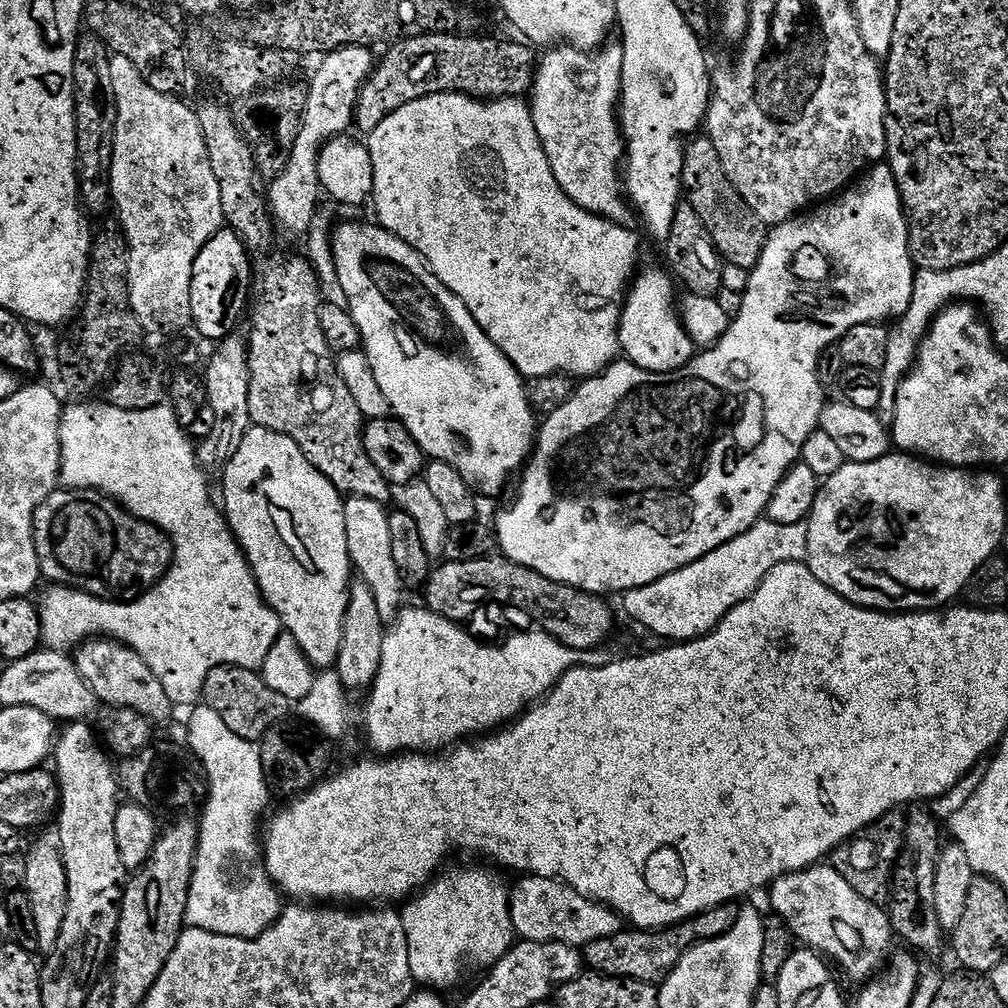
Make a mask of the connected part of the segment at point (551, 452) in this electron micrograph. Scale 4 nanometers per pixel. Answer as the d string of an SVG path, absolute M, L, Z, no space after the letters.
M873 163L855 183L845 187L835 198L813 207L807 214L793 214L779 222L781 224L777 228L775 226L767 233L764 248L756 264L750 268L748 287L738 300L740 309L734 312L728 329L715 344L697 351L681 368L669 372L646 370L627 358L617 359L603 372L581 379L568 398L545 415L548 417L541 421L534 437L530 459L519 473L520 485L516 488L516 497L509 508L497 514L494 521L496 543L503 555L554 582L569 584L583 592L623 594L630 588L654 582L662 574L670 574L694 562L702 554L722 546L722 542L742 534L765 515L774 490L784 473L801 459L800 448L807 436L818 428L820 415L824 412L826 395L816 367L820 364L820 351L834 340L832 316L860 318L865 314L880 314L876 312L895 306L896 296L906 298L911 294L914 275L914 257L908 246L908 217L904 215L904 205L900 203L900 186L887 163Z

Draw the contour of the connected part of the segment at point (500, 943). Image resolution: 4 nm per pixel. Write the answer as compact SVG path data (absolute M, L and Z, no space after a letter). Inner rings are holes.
M452 868L449 872L441 871L403 905L405 908L399 909L402 930L406 930L406 954L410 958L410 974L417 985L428 990L452 988L463 978L467 968L487 969L512 947L514 933L508 905L510 888L507 883L504 885L499 871L488 868Z

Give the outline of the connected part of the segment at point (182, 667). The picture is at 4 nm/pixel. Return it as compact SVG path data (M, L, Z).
M88 400L85 404L68 404L63 405L60 414L60 479L59 483L65 488L95 488L97 492L103 492L106 496L111 496L114 500L119 500L120 505L132 516L139 520L150 522L158 526L168 536L168 541L172 544L172 560L168 563L168 569L155 584L145 587L139 594L133 595L133 600L124 598L105 598L94 596L91 592L84 592L80 588L70 588L67 586L48 586L44 592L44 597L38 600L40 610L40 638L43 647L48 650L72 650L81 642L89 638L111 638L119 640L127 648L132 648L146 662L162 682L162 690L166 690L166 698L170 698L173 705L188 704L192 706L201 699L200 691L204 685L206 674L214 666L219 664L237 664L243 668L253 670L259 669L260 663L266 658L266 650L274 642L276 635L281 632L282 625L280 618L273 608L269 608L268 603L260 594L260 587L257 586L255 578L252 576L248 564L244 561L244 554L240 551L240 545L236 543L235 536L228 528L228 522L224 518L223 511L219 507L212 505L212 500L208 497L208 484L204 481L206 472L197 463L197 453L194 451L193 441L190 442L184 437L184 432L180 429L177 413L173 411L167 403L160 403L150 406L148 409L120 409L107 402L95 404L94 401Z

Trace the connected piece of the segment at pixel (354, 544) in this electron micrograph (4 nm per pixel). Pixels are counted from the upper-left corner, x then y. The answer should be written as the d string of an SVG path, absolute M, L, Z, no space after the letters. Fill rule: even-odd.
M348 496L344 500L344 521L346 522L346 546L348 558L353 569L358 571L359 579L370 586L370 594L374 594L374 602L382 602L378 614L386 622L396 619L401 607L400 592L402 585L398 566L394 566L394 557L390 554L390 529L386 527L388 512L385 505L378 500L365 496Z

